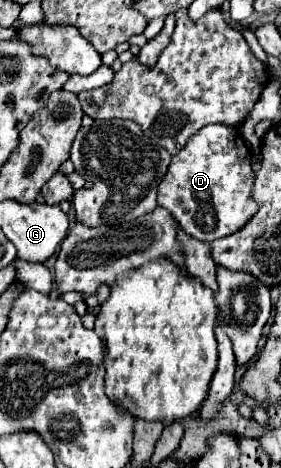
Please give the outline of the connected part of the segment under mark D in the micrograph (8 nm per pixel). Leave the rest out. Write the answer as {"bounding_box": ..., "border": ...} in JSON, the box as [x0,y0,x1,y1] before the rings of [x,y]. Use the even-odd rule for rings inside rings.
{"bounding_box":[157,124,259,242],"border":[[[211,124],[191,136],[185,148],[173,156],[167,174],[159,184],[157,204],[167,208],[189,236],[213,242],[239,232],[239,228],[255,216],[259,204],[253,200],[253,182],[251,152],[237,128]]]}

